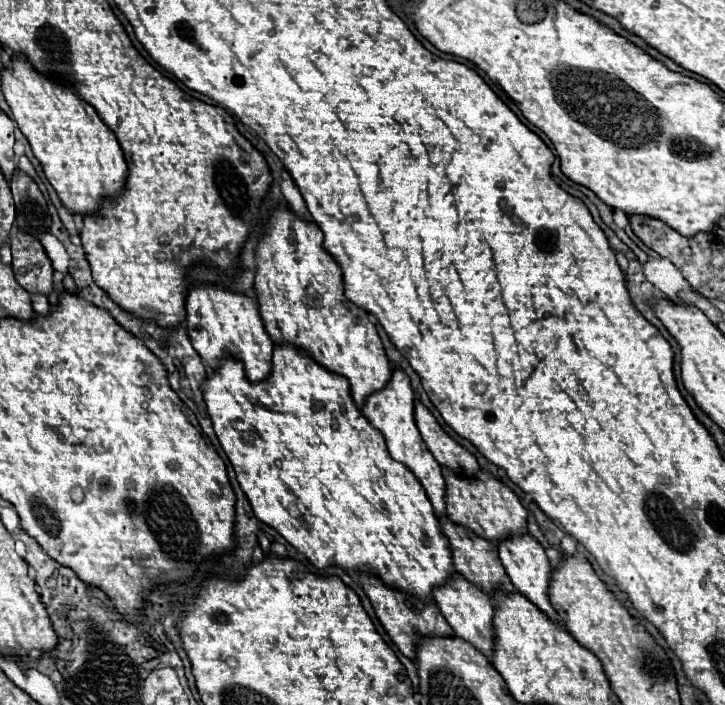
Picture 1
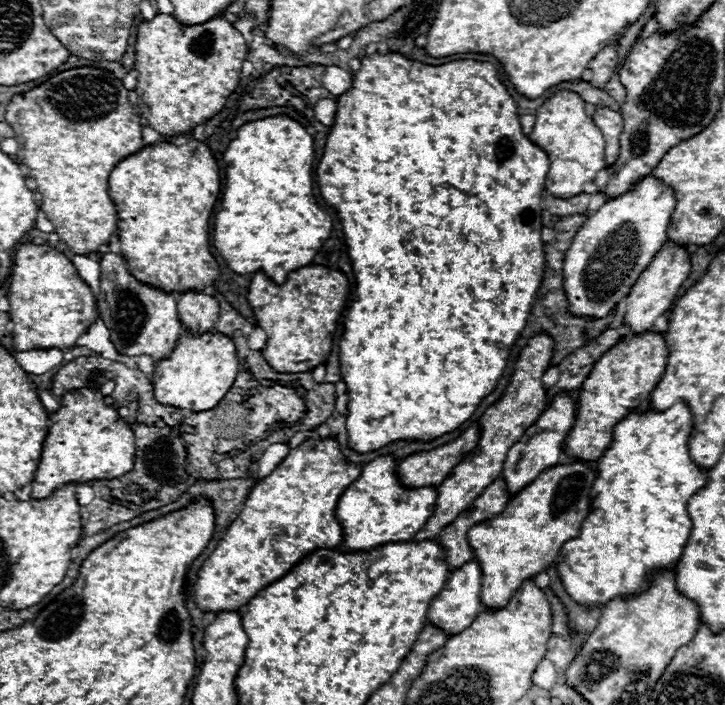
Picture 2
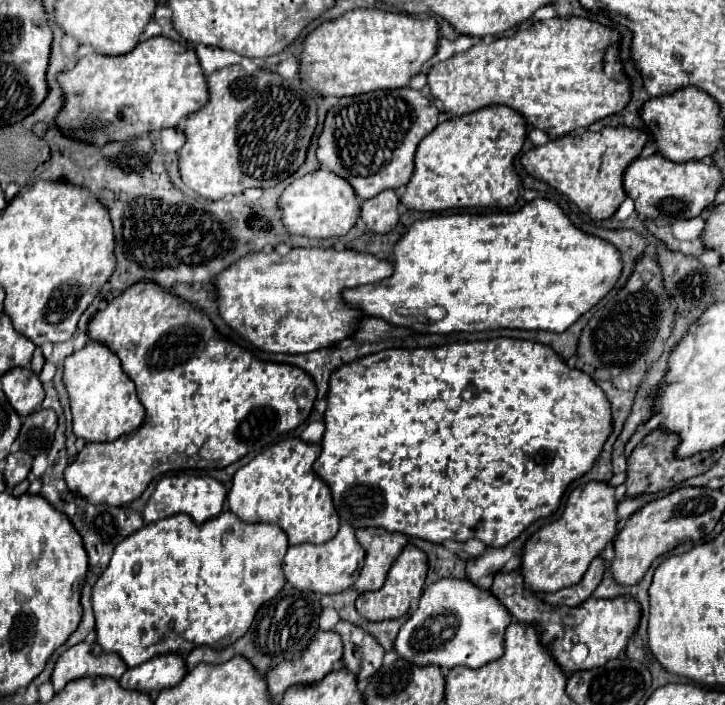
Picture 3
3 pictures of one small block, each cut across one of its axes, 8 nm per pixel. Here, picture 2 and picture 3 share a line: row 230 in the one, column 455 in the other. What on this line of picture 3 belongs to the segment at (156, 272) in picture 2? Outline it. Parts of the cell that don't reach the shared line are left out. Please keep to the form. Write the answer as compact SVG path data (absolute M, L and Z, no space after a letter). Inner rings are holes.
M488 106L472 114L456 116L446 120L426 136L416 152L416 166L410 182L406 184L400 202L418 212L438 212L450 208L470 208L470 206L490 206L490 208L508 208L518 200L522 178L514 168L514 158L522 150L526 140L526 120L520 112L506 106Z

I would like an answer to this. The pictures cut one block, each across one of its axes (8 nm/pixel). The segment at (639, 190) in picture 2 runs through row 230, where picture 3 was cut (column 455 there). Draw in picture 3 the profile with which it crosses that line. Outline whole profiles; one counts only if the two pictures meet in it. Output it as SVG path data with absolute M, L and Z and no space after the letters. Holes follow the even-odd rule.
M442 578L424 590L418 608L400 628L400 636L396 638L396 652L404 660L408 658L418 666L436 664L440 668L454 668L454 666L480 668L492 660L498 660L504 654L504 632L510 622L512 622L510 612L500 604L496 596L492 596L490 590L482 590L468 578L462 578L462 580Z

